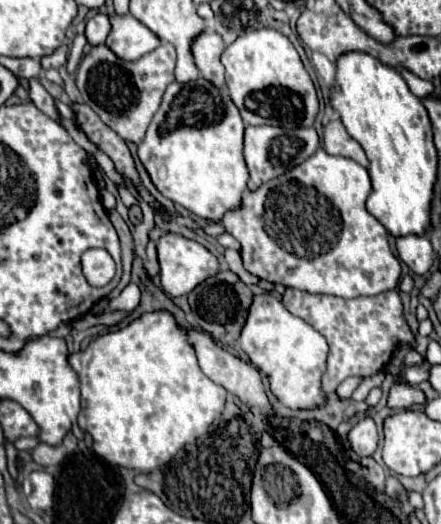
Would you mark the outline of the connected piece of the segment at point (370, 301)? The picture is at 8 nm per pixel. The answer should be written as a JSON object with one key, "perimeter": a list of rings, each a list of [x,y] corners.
{"perimeter":[[[287,288],[281,302],[291,314],[303,318],[329,342],[327,370],[321,380],[321,388],[325,394],[333,394],[335,388],[349,376],[369,378],[381,372],[381,368],[391,362],[401,342],[415,346],[415,336],[403,316],[403,304],[395,290],[387,294],[377,294],[375,298],[345,300],[337,296],[307,294],[295,288]]]}

